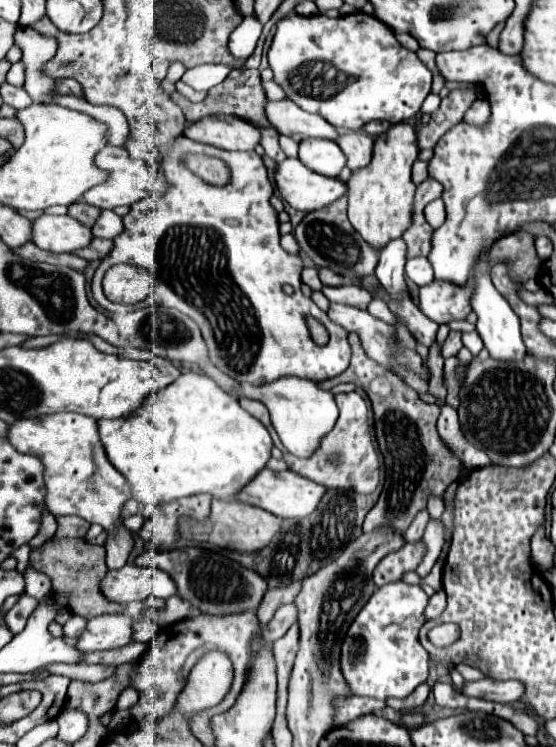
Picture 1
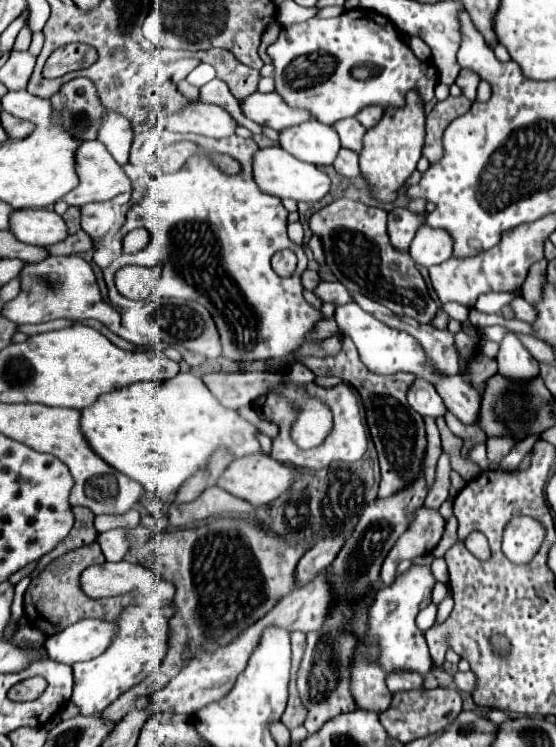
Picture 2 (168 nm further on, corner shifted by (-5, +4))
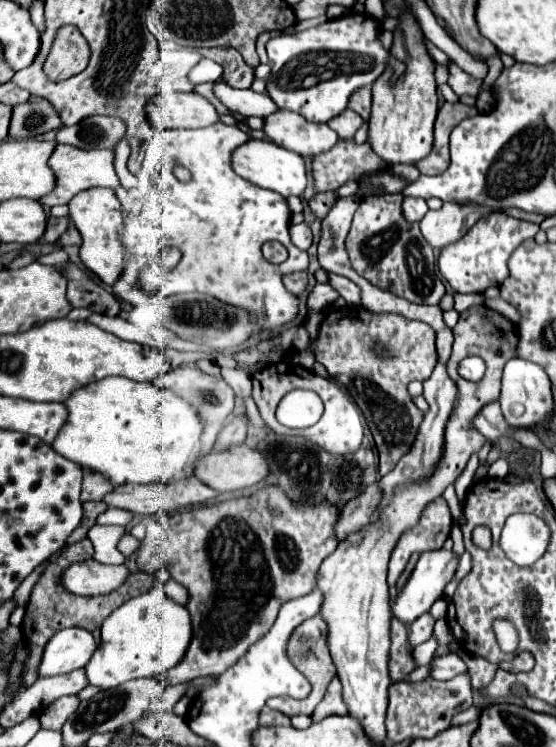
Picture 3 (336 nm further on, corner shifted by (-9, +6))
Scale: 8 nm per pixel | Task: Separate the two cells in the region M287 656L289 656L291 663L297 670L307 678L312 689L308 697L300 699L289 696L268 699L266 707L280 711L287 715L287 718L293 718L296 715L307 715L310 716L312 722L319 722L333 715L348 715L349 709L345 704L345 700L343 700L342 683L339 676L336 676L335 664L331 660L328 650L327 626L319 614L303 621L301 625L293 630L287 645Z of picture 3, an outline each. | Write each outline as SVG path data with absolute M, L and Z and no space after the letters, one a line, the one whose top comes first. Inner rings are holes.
M317 614L293 630L289 643L287 645L287 656L291 663L299 670L299 672L307 678L312 689L308 697L294 699L289 696L281 696L279 698L268 699L266 707L275 711L280 711L287 718L296 717L296 715L310 716L314 713L317 705L322 701L327 690L328 684L331 682L332 676L336 676L336 668L333 660L331 660L327 643L327 626L323 619Z
M332 676L322 701L310 715L312 722L319 722L333 715L348 715L348 707L343 700L342 683L339 676Z

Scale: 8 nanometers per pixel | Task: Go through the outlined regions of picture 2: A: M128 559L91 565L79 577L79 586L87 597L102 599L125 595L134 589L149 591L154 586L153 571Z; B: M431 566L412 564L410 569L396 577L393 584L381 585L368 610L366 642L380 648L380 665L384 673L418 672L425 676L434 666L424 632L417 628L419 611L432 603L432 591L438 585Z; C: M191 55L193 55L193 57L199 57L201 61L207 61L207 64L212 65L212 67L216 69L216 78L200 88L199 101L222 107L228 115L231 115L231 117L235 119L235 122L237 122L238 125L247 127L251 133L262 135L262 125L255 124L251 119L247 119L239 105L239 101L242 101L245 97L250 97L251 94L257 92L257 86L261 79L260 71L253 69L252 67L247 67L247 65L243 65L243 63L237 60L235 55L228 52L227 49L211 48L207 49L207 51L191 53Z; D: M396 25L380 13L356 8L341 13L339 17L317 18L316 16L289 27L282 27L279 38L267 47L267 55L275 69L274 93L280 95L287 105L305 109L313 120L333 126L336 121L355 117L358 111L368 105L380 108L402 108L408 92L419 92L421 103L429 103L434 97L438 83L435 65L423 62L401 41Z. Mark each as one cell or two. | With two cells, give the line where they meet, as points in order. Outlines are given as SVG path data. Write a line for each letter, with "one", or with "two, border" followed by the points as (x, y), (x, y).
A: one
B: one
C: two, border (216, 78), (220, 78), (230, 92), (239, 100)
D: one

